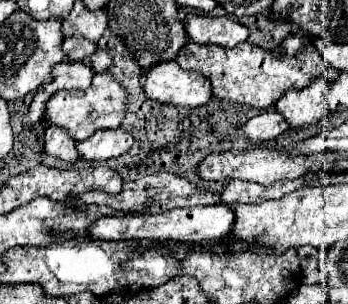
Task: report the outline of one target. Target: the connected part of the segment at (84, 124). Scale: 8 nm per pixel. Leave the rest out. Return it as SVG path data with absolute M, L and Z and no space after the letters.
M101 72L93 76L93 84L83 92L77 92L77 90L55 92L47 100L45 128L61 126L69 130L69 134L73 134L75 142L81 142L85 138L91 138L101 128L119 128L125 116L125 104L127 104L125 88L115 78L111 78L107 72Z

